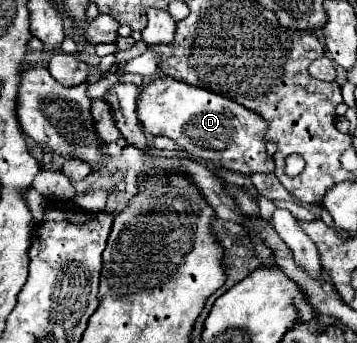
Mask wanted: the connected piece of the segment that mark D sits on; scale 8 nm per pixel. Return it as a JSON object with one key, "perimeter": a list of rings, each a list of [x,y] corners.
{"perimeter":[[[161,77],[145,87],[137,99],[137,117],[145,133],[165,135],[193,157],[213,161],[231,171],[265,171],[267,159],[273,159],[265,149],[265,121],[257,113],[249,113],[243,105],[213,91],[191,87],[171,77]]]}

